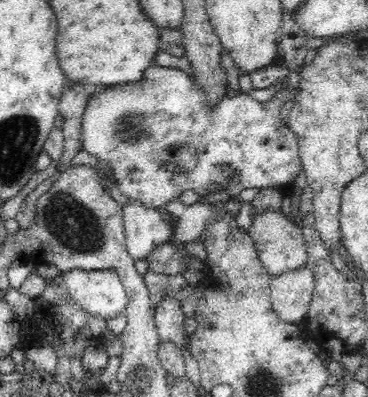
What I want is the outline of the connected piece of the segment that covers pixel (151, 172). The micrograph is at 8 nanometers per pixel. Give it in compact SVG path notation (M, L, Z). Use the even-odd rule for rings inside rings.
M153 63L153 65L146 69L142 79L133 84L119 84L110 86L109 88L102 87L94 90L87 99L81 120L82 149L85 149L89 155L96 157L98 161L107 162L109 166L113 166L114 177L117 178L117 186L121 193L129 199L141 200L143 206L149 209L156 208L163 210L169 201L177 199L183 191L195 191L195 193L198 193L198 196L203 197L203 193L209 193L209 185L212 182L220 185L222 191L226 191L233 198L239 195L243 189L253 189L253 187L259 189L279 188L283 186L283 183L291 185L291 182L293 182L302 169L302 161L299 155L297 139L293 135L293 132L286 125L282 124L280 114L284 104L291 101L293 97L297 98L299 92L300 89L297 90L296 94L291 94L289 89L285 89L285 91L277 92L277 95L271 101L265 101L265 103L258 103L248 94L241 93L236 97L227 97L224 99L214 112L207 112L203 105L203 94L198 91L198 85L192 83L191 77L187 77L187 73L179 68L158 66ZM225 163L238 171L240 174L239 181L233 181L231 178L228 178L227 173L221 170L221 165L225 165Z

